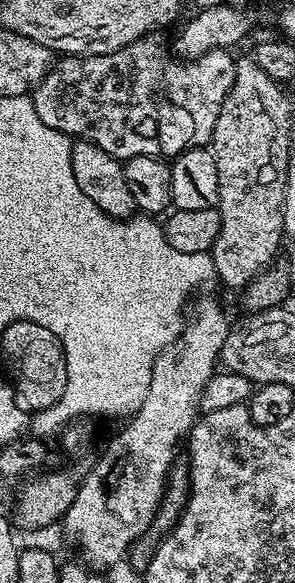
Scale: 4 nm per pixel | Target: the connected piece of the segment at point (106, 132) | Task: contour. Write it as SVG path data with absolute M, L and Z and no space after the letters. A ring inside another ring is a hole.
M151 34L112 54L62 56L32 93L36 114L44 126L92 142L123 162L137 156L173 158L188 148L209 145L216 118L220 118L220 106L224 106L224 98L236 78L235 57L230 57L227 49L217 48L195 60L182 60L172 55L162 38Z

